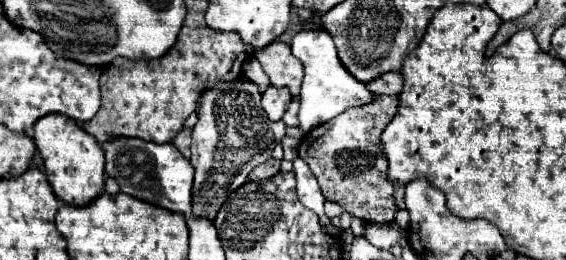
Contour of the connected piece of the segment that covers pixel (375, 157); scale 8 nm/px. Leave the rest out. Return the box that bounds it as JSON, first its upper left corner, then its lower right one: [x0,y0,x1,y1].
[299,94,397,224]

